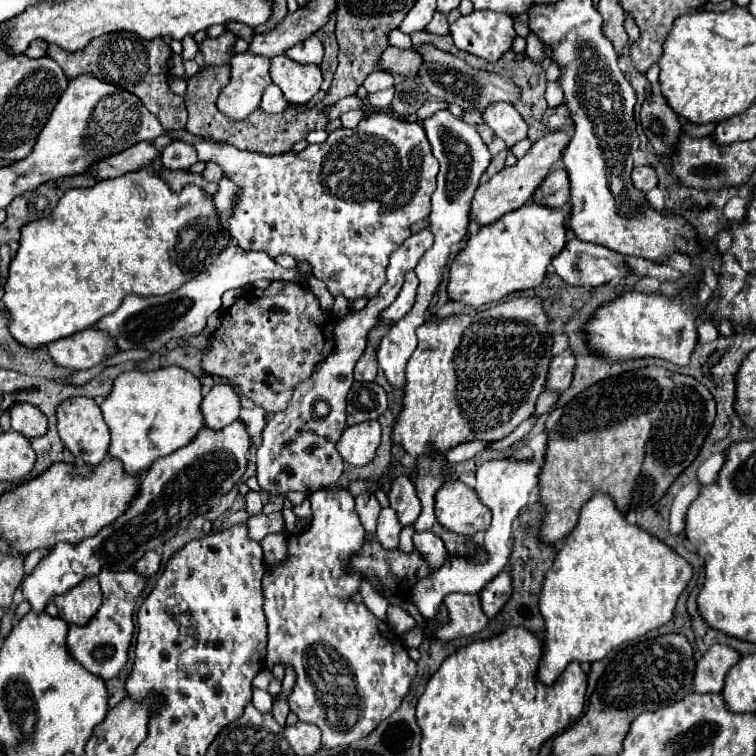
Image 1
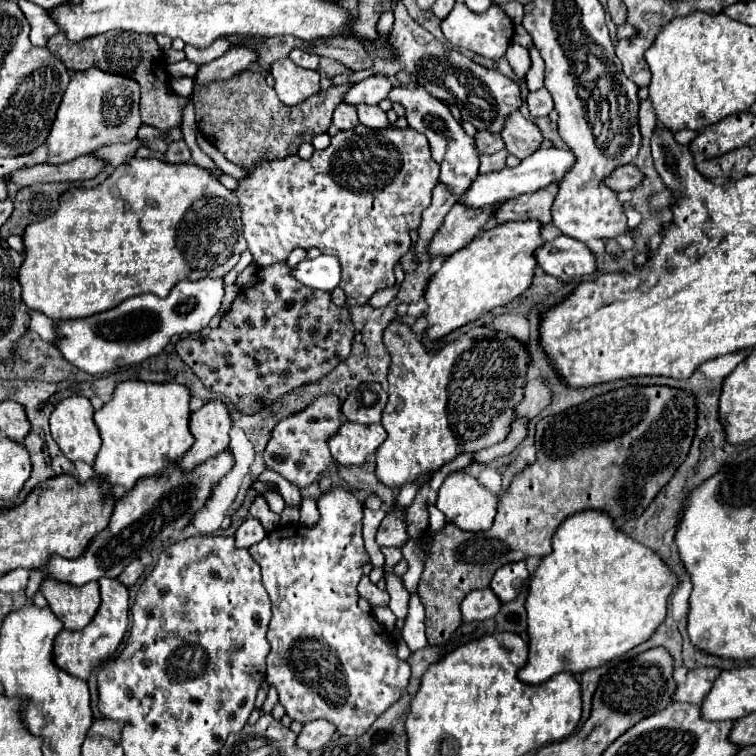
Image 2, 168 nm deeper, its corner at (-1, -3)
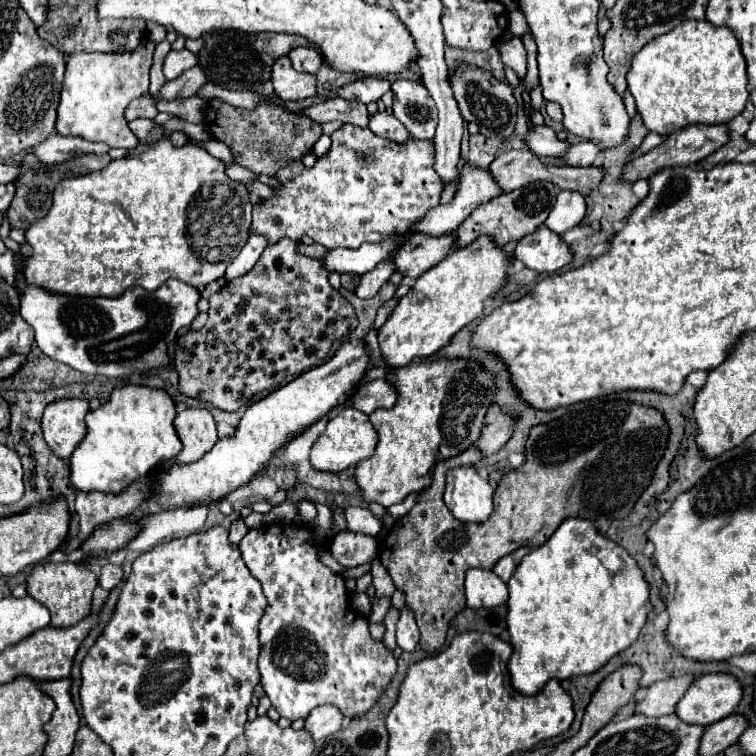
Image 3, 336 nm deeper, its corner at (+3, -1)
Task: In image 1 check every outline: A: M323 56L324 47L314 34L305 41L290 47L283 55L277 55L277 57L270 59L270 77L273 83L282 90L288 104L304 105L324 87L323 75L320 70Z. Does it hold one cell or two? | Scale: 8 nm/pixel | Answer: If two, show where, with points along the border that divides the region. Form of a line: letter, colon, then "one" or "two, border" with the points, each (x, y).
A: two, border (283, 55), (285, 54), (298, 62), (312, 63), (319, 66)

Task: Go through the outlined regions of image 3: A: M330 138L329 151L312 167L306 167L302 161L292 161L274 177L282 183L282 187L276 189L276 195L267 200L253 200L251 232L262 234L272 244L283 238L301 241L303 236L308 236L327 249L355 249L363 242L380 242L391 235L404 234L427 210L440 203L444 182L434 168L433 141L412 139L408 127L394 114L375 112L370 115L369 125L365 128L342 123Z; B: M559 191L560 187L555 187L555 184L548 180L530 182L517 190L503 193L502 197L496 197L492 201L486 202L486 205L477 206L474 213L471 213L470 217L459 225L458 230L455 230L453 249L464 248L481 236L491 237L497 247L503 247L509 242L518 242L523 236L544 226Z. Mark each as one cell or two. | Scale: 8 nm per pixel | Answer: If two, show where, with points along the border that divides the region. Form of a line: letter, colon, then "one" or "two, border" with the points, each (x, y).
A: two, border (367, 127), (377, 135), (393, 141), (406, 142), (412, 139)
B: one

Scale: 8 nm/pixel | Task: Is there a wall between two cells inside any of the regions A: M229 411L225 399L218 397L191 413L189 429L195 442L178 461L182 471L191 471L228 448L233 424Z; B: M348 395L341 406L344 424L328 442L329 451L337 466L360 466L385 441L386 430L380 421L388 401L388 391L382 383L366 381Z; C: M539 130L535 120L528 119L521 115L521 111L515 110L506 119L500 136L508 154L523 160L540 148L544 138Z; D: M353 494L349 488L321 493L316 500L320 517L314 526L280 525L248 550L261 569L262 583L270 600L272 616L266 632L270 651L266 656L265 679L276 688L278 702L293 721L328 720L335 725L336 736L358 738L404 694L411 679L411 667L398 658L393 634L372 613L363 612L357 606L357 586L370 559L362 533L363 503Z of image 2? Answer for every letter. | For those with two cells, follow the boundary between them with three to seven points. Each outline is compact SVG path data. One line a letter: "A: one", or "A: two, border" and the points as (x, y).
A: one
B: two, border (345, 420), (362, 422), (379, 423)
C: one
D: one

